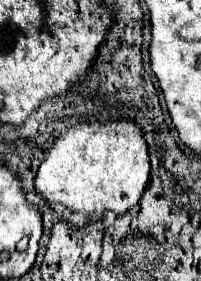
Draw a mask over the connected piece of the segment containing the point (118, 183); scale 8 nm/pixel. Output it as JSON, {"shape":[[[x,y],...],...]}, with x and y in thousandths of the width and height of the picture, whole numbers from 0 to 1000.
{"shape":[[[582,427],[552,441],[383,441],[373,456],[323,463],[264,512],[264,527],[234,541],[234,562],[204,577],[184,626],[174,626],[174,683],[204,698],[284,762],[313,790],[373,804],[373,811],[423,811],[433,790],[483,790],[512,776],[512,762],[542,747],[582,769],[612,754],[652,747],[711,698],[731,648],[741,648],[741,548],[731,548],[731,512],[711,498],[701,463],[632,427]]]}

